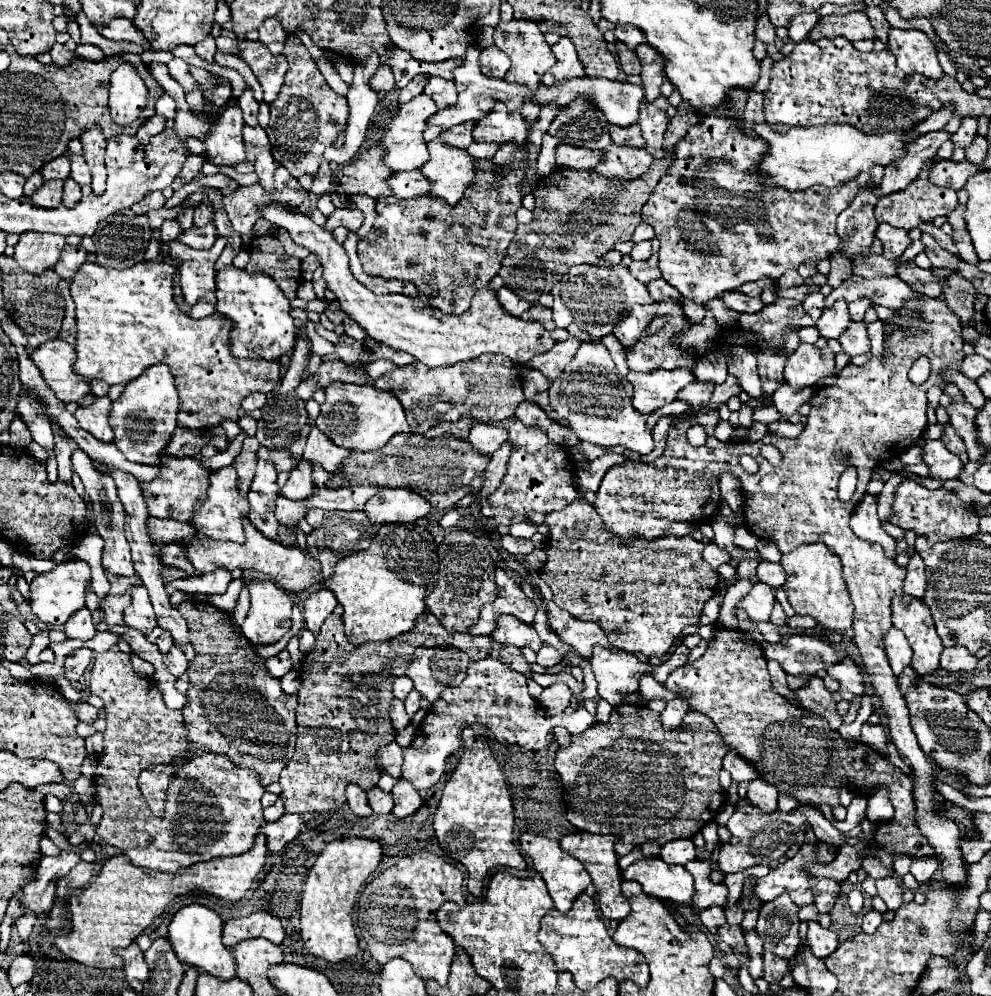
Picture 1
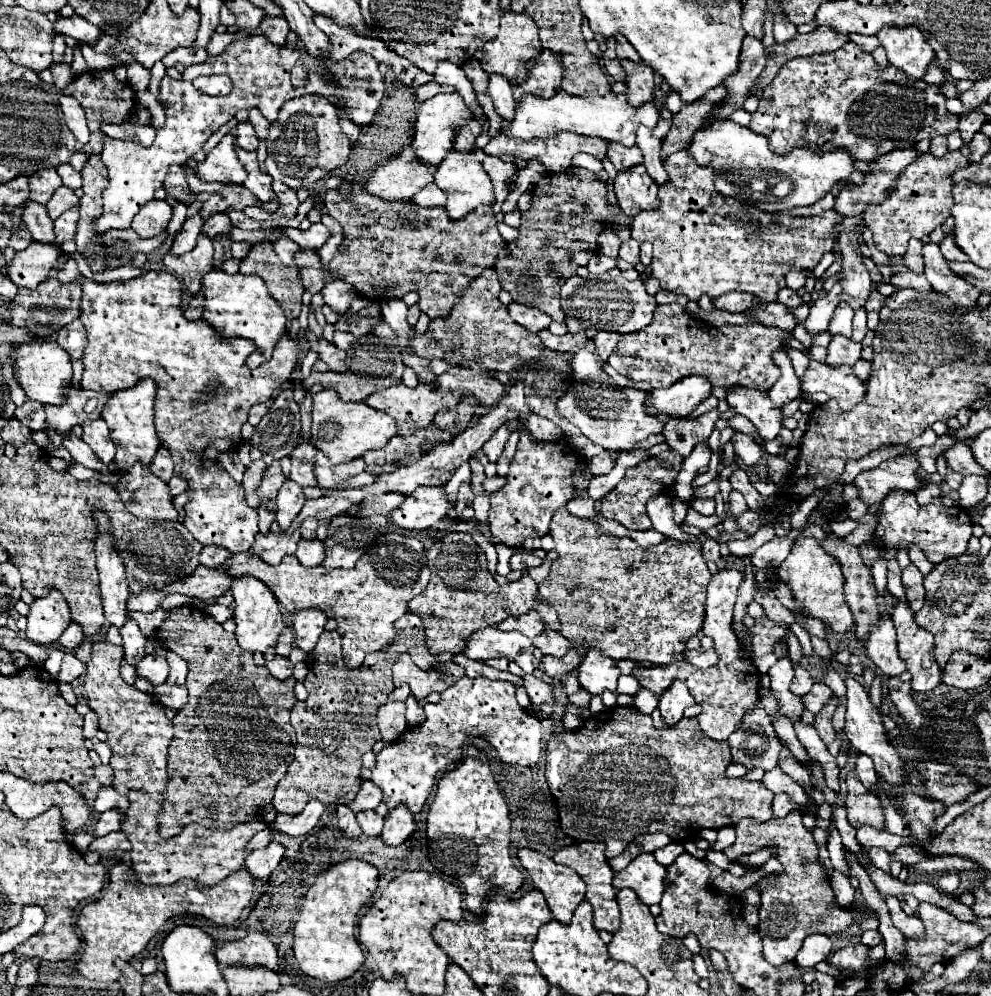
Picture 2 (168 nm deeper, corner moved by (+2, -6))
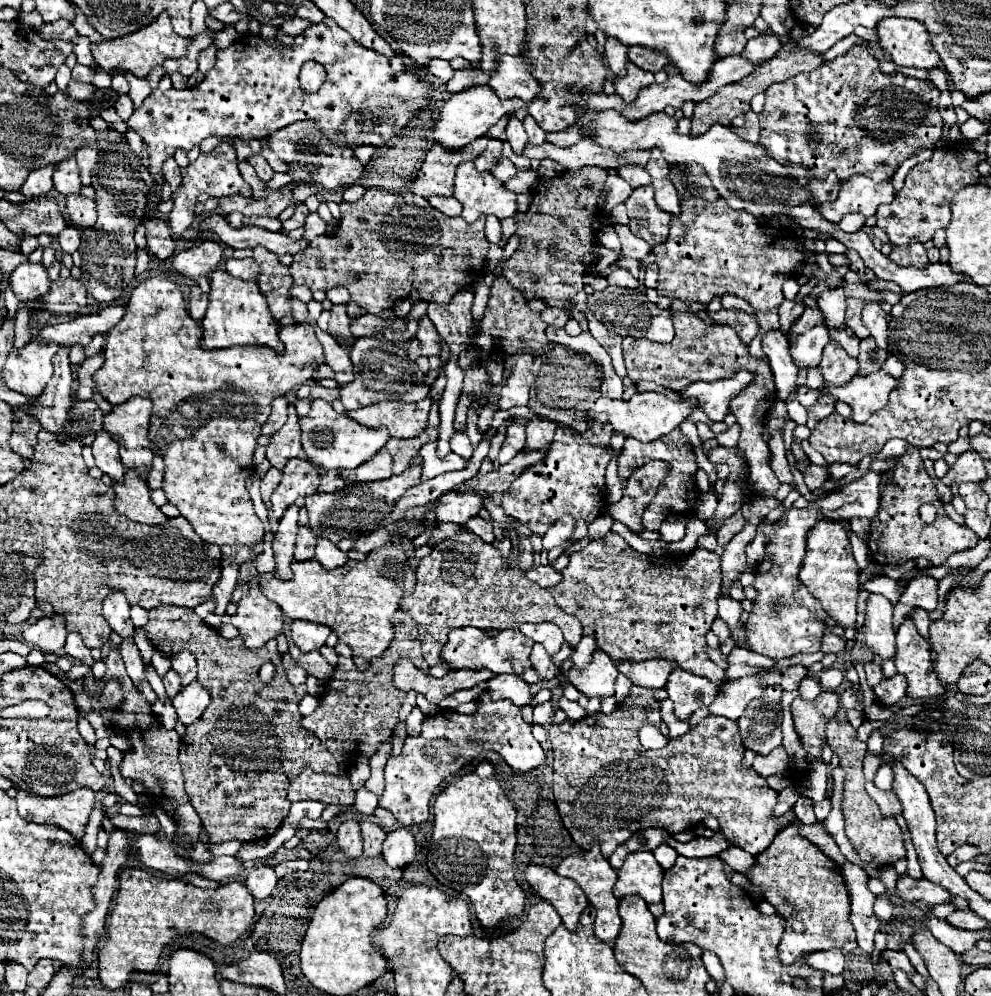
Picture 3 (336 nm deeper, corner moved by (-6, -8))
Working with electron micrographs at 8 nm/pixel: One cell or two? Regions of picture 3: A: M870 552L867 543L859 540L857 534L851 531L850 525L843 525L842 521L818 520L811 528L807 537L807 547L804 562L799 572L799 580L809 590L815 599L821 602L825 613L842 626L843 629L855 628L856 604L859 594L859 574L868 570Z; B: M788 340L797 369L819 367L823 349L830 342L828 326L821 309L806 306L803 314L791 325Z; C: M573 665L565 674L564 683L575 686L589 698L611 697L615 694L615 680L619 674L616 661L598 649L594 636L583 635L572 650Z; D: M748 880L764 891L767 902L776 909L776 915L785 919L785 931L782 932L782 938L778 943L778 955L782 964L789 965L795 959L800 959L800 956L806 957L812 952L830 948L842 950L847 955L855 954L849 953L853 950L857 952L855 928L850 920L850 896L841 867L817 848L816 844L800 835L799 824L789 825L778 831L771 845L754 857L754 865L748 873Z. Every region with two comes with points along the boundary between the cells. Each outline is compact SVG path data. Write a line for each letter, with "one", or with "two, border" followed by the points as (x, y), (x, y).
A: two, border (850, 530), (848, 536), (849, 547), (859, 573)
B: two, border (825, 323), (811, 327), (798, 336), (790, 335)
C: two, border (597, 649), (592, 652), (590, 660), (585, 665), (573, 665)
D: one

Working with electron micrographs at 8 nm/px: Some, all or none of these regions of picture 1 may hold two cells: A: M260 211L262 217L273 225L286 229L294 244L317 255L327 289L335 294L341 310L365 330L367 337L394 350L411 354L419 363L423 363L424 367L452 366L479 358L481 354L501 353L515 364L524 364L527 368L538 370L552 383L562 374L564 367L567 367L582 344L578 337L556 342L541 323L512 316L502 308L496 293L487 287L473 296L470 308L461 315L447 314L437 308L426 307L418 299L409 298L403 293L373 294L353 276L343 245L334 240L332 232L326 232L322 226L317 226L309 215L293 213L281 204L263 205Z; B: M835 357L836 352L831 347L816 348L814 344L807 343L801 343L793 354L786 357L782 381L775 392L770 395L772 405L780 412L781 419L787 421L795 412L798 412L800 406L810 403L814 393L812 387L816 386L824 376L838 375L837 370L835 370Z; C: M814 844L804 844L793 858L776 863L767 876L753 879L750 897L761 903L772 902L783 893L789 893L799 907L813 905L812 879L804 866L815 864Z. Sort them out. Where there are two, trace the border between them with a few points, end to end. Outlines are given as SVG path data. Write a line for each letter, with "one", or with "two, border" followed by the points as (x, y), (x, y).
A: two, border (556, 342), (550, 349), (543, 353), (538, 353), (525, 364)
B: two, border (783, 376), (794, 388), (811, 387)
C: one

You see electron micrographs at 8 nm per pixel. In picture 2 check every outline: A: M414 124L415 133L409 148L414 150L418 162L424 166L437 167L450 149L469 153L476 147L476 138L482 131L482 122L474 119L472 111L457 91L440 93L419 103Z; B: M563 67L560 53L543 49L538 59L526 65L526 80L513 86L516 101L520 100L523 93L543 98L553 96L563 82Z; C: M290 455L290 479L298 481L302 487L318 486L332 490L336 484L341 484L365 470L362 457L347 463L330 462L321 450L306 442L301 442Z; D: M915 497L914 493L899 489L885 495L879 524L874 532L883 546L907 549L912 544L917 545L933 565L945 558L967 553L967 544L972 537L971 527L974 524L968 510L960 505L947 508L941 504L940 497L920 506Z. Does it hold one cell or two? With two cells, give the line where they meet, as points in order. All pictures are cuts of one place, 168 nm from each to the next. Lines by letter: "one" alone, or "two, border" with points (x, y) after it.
A: two, border (473, 119), (470, 118), (454, 132), (452, 148)
B: one
C: two, border (316, 449), (312, 473), (318, 485)
D: one

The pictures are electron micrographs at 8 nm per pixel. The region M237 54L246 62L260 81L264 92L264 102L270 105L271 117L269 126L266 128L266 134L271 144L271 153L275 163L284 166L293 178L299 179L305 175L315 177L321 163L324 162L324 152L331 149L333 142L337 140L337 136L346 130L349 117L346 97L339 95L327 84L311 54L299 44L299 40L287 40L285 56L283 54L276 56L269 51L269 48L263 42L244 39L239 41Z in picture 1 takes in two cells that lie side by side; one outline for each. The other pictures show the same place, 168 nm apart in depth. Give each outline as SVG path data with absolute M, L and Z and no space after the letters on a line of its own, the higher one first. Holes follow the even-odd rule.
M248 39L239 41L237 54L246 62L260 81L265 104L274 103L274 100L278 99L286 72L290 67L286 56L283 56L283 54L273 55L263 42L253 42Z
M287 40L285 56L290 67L278 99L270 105L271 117L266 134L276 164L284 166L293 178L315 177L324 162L324 152L331 149L337 136L346 130L349 106L346 97L327 84L311 54L299 44L299 40Z

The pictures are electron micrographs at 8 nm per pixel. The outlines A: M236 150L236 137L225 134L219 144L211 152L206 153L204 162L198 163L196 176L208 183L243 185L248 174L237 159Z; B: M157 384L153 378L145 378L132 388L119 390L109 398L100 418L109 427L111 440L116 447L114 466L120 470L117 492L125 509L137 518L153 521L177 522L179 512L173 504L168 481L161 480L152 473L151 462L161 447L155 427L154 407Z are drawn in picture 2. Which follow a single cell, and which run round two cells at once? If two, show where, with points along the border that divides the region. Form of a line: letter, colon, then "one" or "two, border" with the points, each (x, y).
A: one
B: two, border (149, 465), (137, 461), (127, 469), (120, 471)

